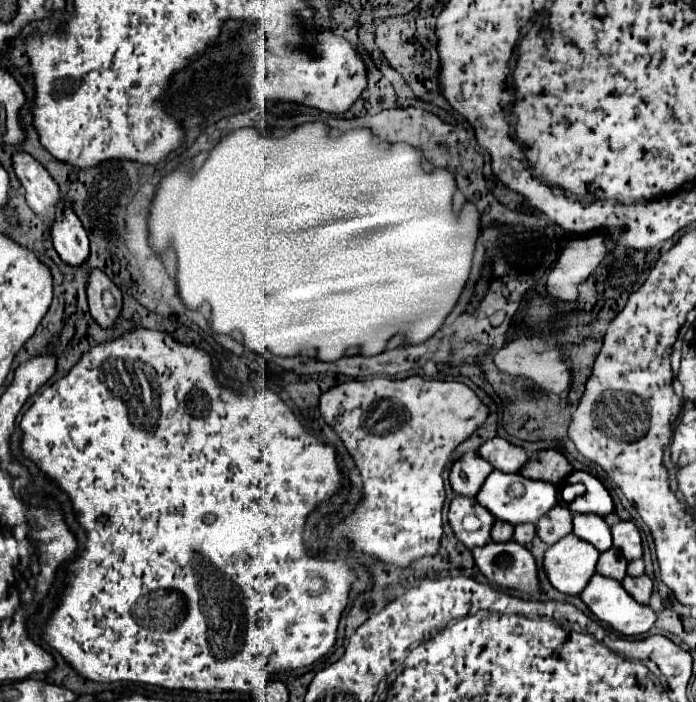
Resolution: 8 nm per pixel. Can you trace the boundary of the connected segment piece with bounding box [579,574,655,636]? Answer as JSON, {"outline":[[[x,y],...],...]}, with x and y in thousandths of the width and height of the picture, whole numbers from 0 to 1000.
{"outline":[[[855,818],[849,823],[849,829],[841,835],[841,840],[832,846],[835,855],[846,863],[846,869],[866,886],[872,886],[875,892],[881,892],[889,903],[895,906],[915,906],[915,903],[927,903],[938,886],[941,886],[941,872],[932,863],[924,863],[918,858],[912,858],[907,852],[907,846],[895,838],[895,832],[889,826],[881,823],[866,823],[864,818]]]}

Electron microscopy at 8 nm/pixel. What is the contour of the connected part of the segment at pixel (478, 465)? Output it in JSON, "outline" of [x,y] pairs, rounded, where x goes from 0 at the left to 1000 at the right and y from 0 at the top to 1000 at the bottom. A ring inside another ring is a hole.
{"outline":[[[674,644],[651,661],[648,678],[645,678],[648,695],[654,698],[654,704],[662,704],[662,707],[685,707],[697,681],[705,675],[705,670],[708,667],[703,658],[688,652],[688,647]]]}

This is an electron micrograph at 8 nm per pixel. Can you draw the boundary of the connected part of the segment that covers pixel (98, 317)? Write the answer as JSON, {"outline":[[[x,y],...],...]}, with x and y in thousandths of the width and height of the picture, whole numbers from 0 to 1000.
{"outline":[[[145,385],[131,387],[125,405],[125,425],[128,425],[128,444],[136,453],[136,459],[151,470],[162,467],[177,442],[174,416]]]}

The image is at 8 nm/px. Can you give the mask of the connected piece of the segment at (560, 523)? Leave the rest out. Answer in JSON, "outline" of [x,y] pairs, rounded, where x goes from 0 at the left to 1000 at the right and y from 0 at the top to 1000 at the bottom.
{"outline":[[[795,721],[792,732],[772,744],[772,764],[786,778],[795,778],[797,772],[820,761],[820,744],[823,744],[820,726],[815,726],[812,721]]]}

